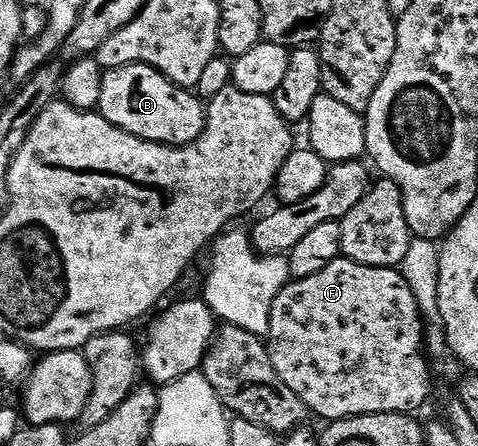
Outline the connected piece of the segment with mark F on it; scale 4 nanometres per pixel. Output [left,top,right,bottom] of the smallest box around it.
[268,256,432,423]

